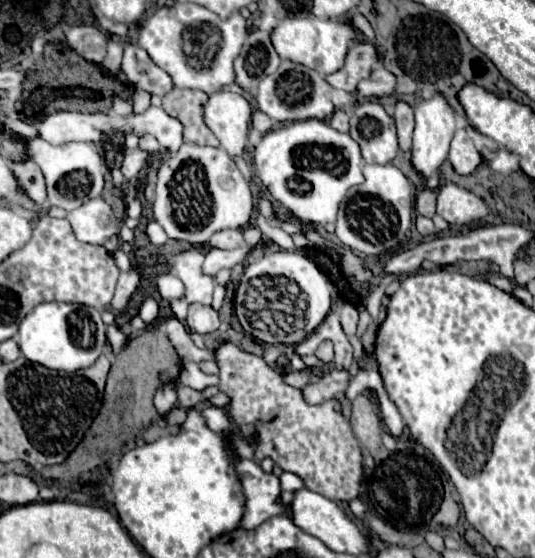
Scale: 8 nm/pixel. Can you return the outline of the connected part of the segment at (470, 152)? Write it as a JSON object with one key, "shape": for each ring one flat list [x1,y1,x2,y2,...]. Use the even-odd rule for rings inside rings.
{"shape":[[459,128,453,136,449,160,459,174,471,174,481,164,481,154,477,152,477,148,465,128]]}

